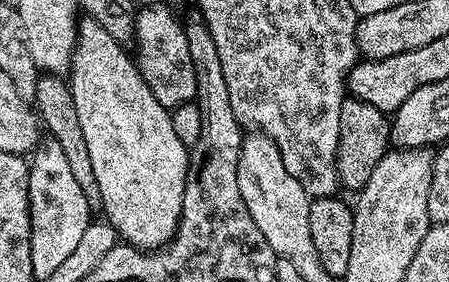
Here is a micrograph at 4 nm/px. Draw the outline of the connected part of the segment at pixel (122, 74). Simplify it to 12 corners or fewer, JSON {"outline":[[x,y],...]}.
{"outline":[[83,16],[69,85],[116,235],[171,241],[189,147]]}

